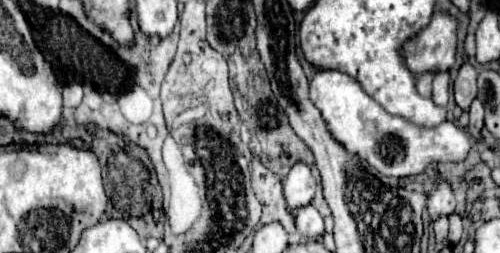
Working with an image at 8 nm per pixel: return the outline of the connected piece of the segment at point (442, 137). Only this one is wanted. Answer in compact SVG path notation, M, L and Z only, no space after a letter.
M318 70L310 80L310 100L322 112L322 118L332 130L332 136L352 154L358 154L378 172L386 176L414 176L424 172L428 164L460 162L470 152L470 138L478 138L484 124L484 104L476 98L470 110L470 122L464 130L452 122L442 122L436 128L414 126L400 116L390 116L374 102L360 84L338 70Z

